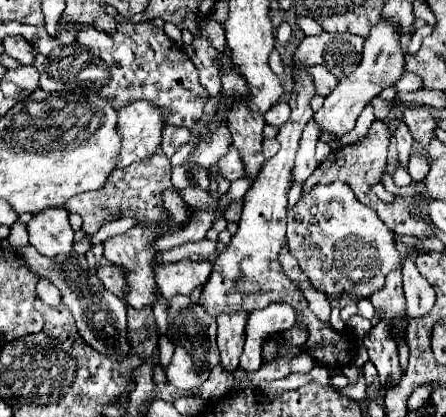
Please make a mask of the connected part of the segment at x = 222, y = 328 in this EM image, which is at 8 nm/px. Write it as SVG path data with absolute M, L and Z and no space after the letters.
M221 314L217 318L217 346L221 352L221 366L225 368L225 372L233 374L239 368L239 356L243 352L243 344L245 344L245 320L247 314L231 314L225 316Z

